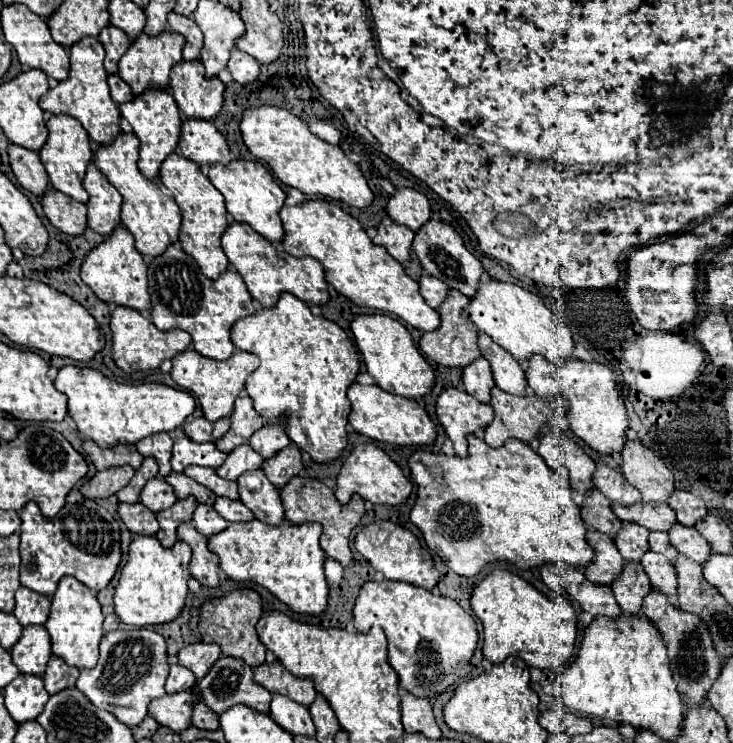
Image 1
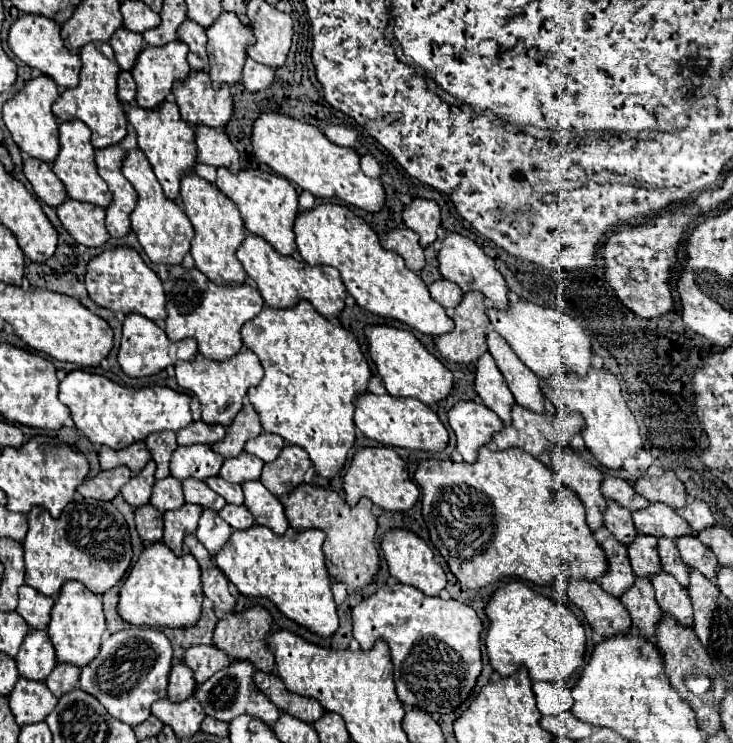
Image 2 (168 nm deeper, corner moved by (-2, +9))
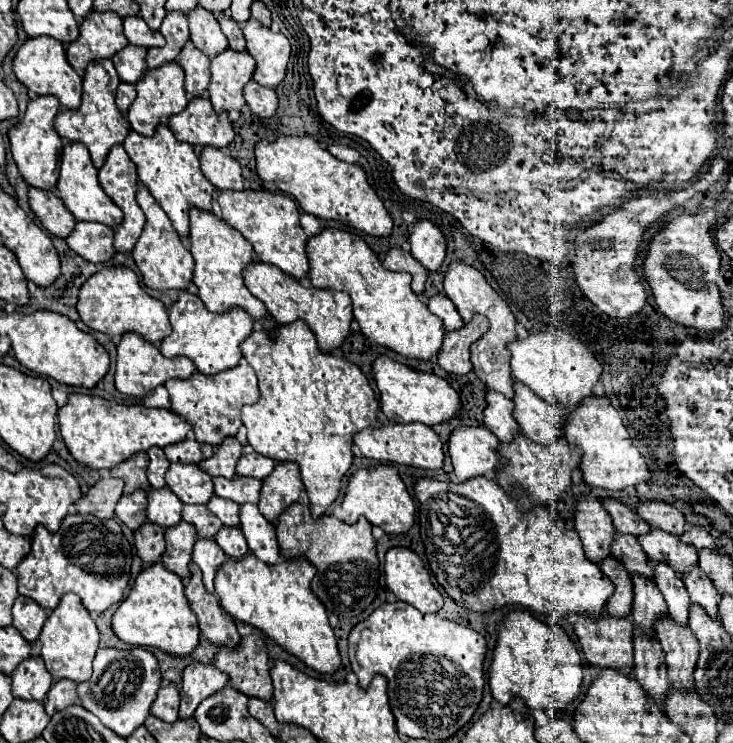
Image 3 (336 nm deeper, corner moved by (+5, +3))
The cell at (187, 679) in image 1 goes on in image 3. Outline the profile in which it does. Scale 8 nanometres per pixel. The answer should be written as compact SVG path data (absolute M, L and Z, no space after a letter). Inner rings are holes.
M167 683L165 687L159 689L157 699L151 707L151 715L163 719L163 721L177 721L177 711L179 711L179 701L181 701L181 689L175 683Z

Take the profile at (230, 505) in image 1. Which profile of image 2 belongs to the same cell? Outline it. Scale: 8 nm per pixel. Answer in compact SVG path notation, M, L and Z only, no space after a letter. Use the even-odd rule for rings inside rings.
M226 505L222 511L220 511L220 517L236 531L242 531L242 529L250 529L254 525L254 517L246 511L246 507L234 507L234 505Z

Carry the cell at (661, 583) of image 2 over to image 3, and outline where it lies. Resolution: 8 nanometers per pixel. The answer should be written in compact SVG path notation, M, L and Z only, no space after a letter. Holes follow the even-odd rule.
M671 615L655 621L655 635L665 651L665 665L669 669L669 681L677 689L691 689L693 669L699 657L699 645L689 625L675 625Z

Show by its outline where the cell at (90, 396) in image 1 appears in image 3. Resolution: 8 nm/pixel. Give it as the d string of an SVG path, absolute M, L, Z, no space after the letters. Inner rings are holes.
M71 393L67 405L59 409L59 431L71 455L93 469L111 469L117 463L129 459L137 451L149 447L165 447L183 441L191 425L171 409L157 409L145 405L119 405L115 401L93 397L85 393Z

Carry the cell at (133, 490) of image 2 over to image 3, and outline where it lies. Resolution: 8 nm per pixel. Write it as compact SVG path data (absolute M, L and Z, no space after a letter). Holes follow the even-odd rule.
M137 489L131 495L123 495L117 501L115 507L115 515L129 527L129 529L139 529L143 523L147 523L147 491L145 489Z

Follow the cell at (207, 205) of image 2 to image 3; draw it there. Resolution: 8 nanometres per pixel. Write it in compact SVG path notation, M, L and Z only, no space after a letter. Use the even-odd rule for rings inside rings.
M191 207L189 219L191 219L189 245L191 245L191 255L195 259L193 281L199 287L199 297L205 303L205 307L213 313L223 313L231 307L243 307L253 319L267 315L265 305L249 293L241 275L241 271L253 261L251 243L237 229L233 229L221 217L217 217L213 211Z

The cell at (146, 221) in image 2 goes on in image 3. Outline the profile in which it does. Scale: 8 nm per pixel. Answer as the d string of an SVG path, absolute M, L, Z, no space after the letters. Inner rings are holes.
M139 185L139 189L137 189L137 203L143 209L147 221L145 221L145 227L143 227L143 233L141 233L139 241L133 247L133 259L139 267L145 283L153 289L159 289L159 291L187 289L187 283L193 277L193 265L195 265L193 255L183 245L183 239L179 237L179 233L175 233L169 217L157 205L157 201L149 193L149 189L143 187L143 185Z

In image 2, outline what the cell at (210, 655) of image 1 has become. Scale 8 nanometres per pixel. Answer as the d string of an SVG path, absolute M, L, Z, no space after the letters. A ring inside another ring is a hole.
M194 645L184 653L184 665L192 669L196 685L206 683L216 671L230 665L230 657L214 645Z

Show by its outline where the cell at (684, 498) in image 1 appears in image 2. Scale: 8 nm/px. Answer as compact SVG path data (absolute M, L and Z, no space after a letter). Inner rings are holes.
M690 501L686 507L678 509L676 511L696 533L698 531L704 531L704 527L712 527L716 521L714 521L714 515L710 511L710 507L702 501Z

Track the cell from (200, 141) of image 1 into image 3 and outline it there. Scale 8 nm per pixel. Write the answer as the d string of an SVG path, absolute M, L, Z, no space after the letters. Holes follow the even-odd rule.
M203 147L199 151L199 161L201 161L201 171L209 179L211 185L217 189L243 189L243 177L241 177L241 167L239 163L227 155L221 149L215 147Z

